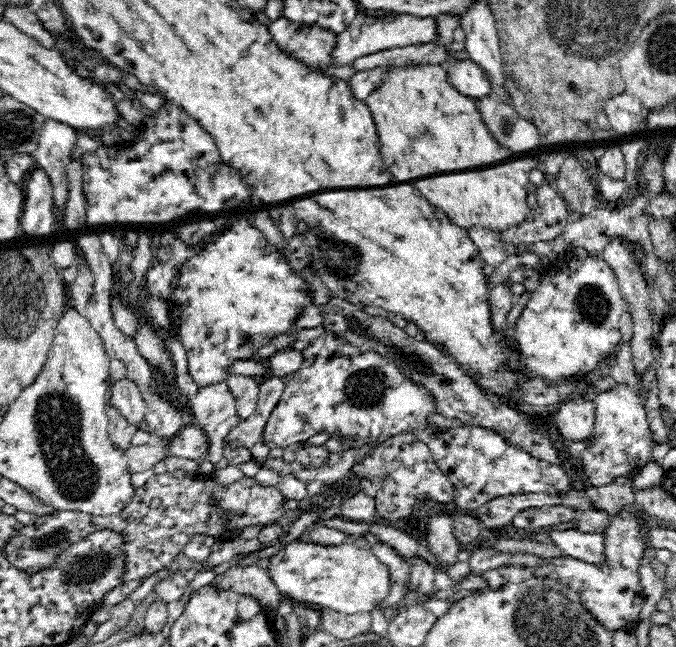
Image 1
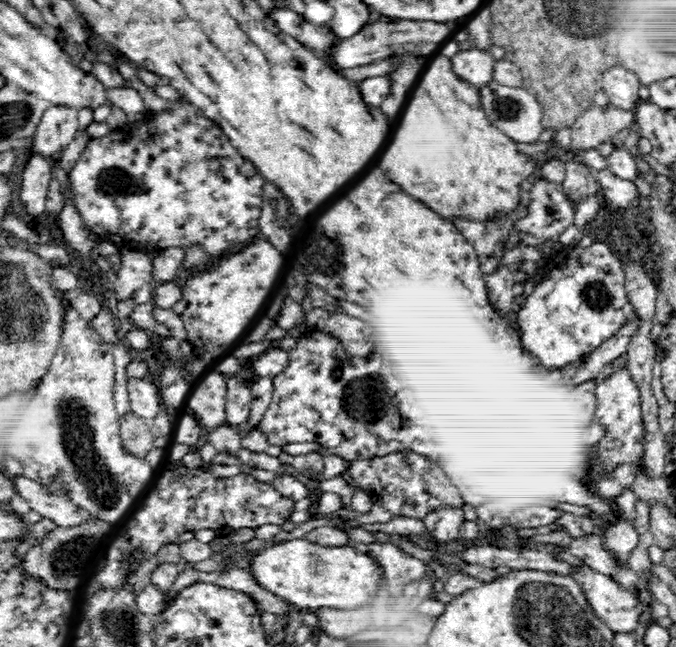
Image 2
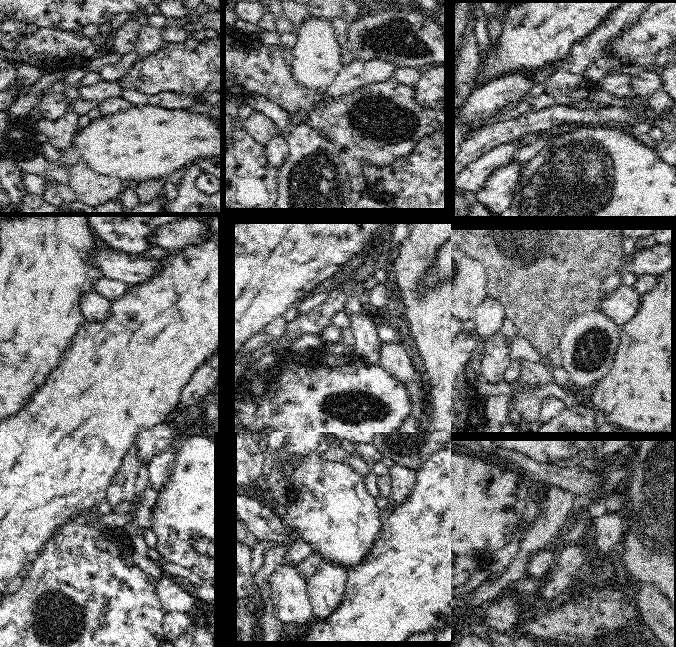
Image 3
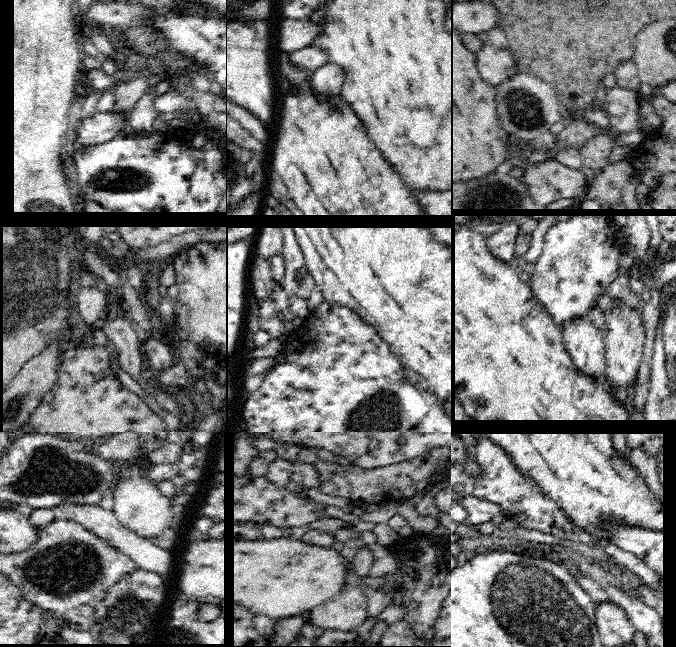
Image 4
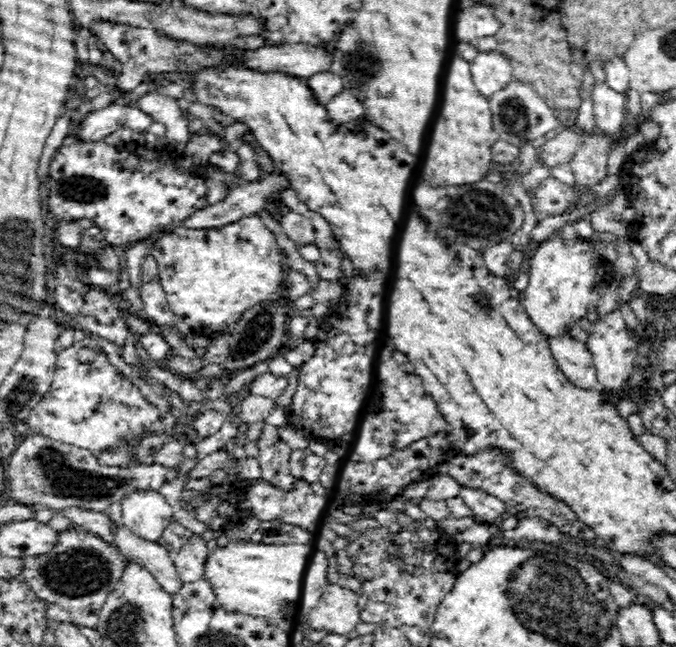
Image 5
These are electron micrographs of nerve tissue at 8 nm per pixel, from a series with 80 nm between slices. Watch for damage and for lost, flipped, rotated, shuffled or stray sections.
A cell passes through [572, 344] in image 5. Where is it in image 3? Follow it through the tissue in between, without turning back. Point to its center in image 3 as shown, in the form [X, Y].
[325, 587]

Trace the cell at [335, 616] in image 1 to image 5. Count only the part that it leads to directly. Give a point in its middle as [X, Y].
[338, 612]

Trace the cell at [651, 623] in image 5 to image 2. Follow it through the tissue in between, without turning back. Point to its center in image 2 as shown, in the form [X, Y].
[617, 607]

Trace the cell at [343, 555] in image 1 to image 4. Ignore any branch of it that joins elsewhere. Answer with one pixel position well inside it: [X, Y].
[282, 578]

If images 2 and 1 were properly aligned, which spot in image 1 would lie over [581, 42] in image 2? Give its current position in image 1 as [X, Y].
[586, 63]

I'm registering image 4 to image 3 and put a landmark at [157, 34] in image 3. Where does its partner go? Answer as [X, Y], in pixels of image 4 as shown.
[269, 472]

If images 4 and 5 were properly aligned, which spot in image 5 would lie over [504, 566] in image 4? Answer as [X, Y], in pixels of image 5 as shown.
[521, 565]

